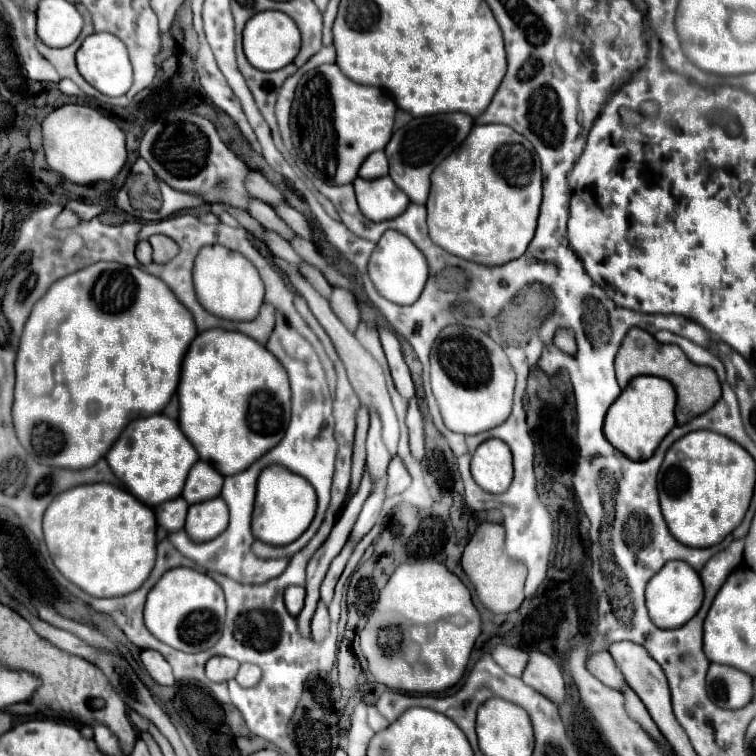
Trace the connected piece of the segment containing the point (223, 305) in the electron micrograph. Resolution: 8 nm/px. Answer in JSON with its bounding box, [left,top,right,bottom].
[193,245,263,321]

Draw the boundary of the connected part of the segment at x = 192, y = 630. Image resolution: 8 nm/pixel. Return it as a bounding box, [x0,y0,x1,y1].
[145,567,225,653]

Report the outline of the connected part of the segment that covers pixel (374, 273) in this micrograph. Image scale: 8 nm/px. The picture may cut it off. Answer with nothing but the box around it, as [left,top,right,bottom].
[369,229,429,305]

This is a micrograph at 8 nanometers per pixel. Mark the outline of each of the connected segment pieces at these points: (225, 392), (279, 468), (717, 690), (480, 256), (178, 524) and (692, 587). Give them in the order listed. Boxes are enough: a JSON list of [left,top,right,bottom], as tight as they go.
[[177,329,291,477],[253,465,317,545],[707,663,753,709],[427,125,541,265],[155,497,189,533],[645,561,703,629]]

